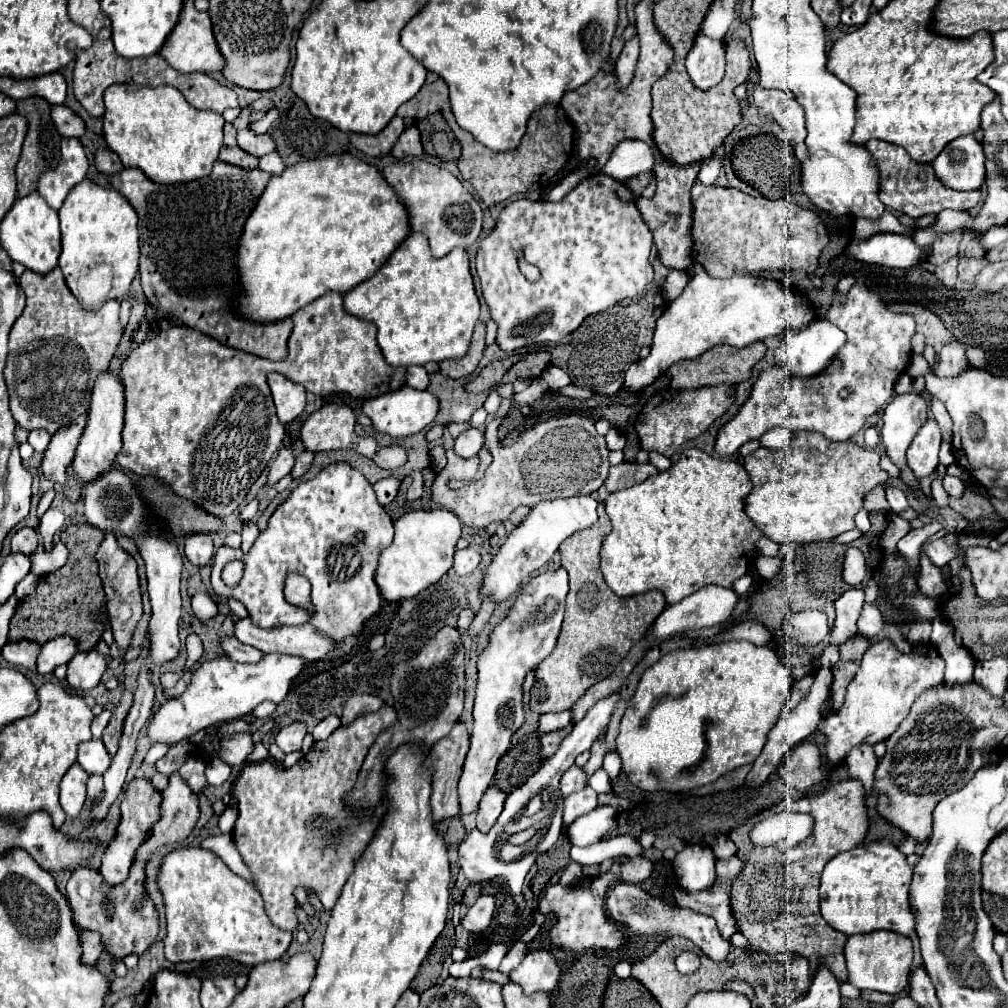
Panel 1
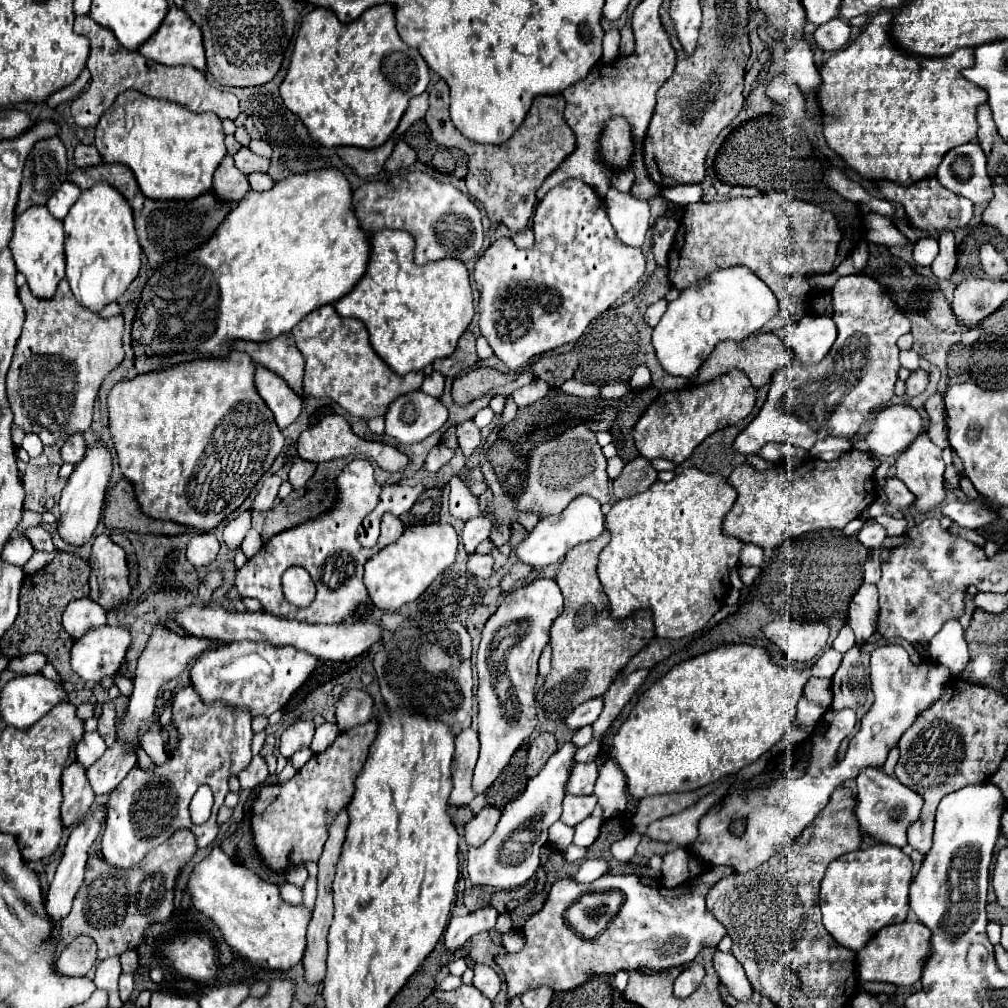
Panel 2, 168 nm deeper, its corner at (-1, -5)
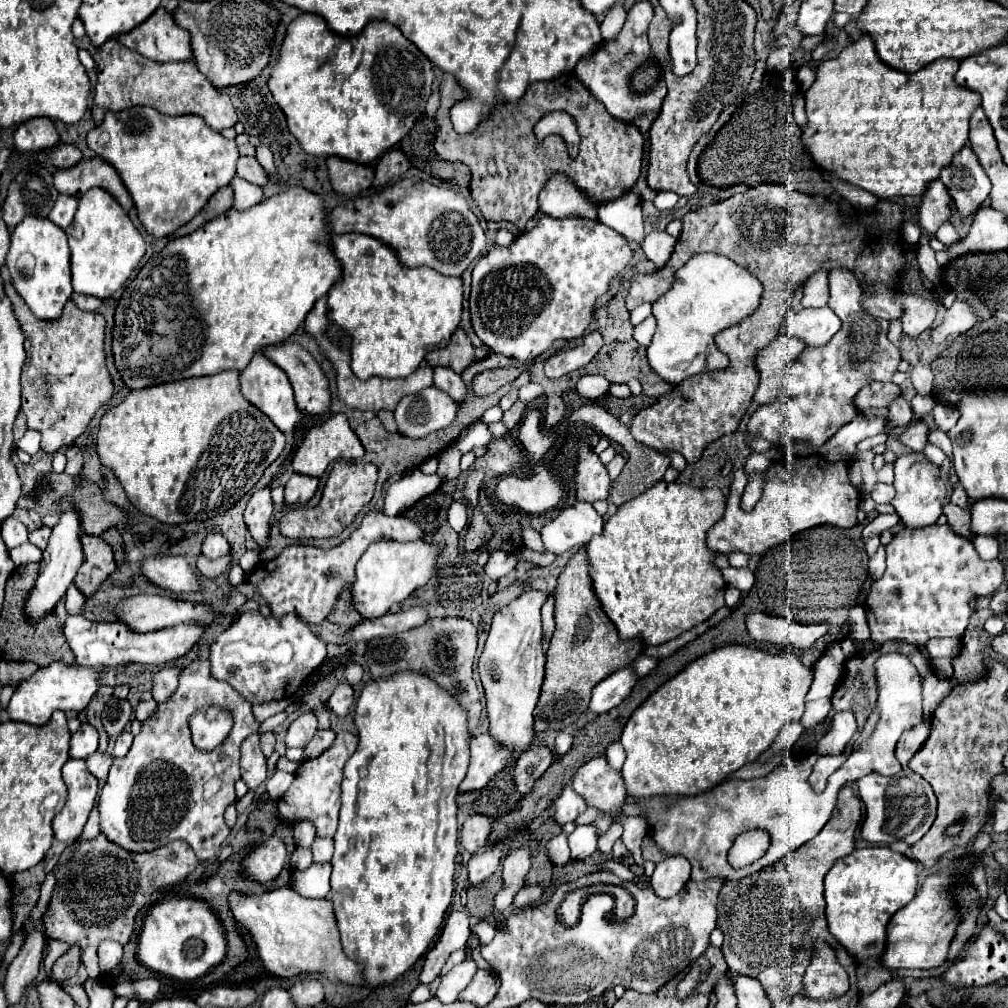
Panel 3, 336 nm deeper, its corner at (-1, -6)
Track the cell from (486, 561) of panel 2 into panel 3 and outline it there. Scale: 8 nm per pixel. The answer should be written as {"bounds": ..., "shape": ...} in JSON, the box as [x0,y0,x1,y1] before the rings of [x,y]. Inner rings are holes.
{"bounds":[485,552,517,580],"shape":[[[493,552],[491,556],[489,556],[489,562],[487,562],[487,566],[485,566],[485,572],[487,572],[487,576],[489,578],[493,578],[493,580],[497,580],[497,578],[503,578],[503,576],[507,576],[509,572],[513,572],[515,570],[515,566],[517,566],[517,556],[515,554],[509,554],[509,552]]]}

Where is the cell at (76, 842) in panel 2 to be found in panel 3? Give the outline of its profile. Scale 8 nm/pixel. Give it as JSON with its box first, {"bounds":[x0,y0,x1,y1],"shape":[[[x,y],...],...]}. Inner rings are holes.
{"bounds":[5,932,47,1004],"shape":[[[31,932],[27,934],[27,940],[19,952],[19,956],[11,962],[7,978],[5,978],[5,992],[7,992],[7,1000],[9,1004],[19,1002],[25,986],[31,984],[31,980],[37,976],[39,972],[39,964],[43,958],[43,950],[47,946],[47,936],[45,932]]]}

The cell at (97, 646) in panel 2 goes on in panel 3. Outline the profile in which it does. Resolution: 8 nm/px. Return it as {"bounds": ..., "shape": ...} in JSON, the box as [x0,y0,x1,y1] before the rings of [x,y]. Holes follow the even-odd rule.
{"bounds":[63,616,207,666],"shape":[[[67,616],[63,622],[63,634],[83,666],[121,666],[121,664],[167,664],[181,658],[199,644],[207,628],[197,628],[197,624],[177,624],[177,628],[163,628],[149,634],[137,634],[119,622],[91,622],[83,616]]]}

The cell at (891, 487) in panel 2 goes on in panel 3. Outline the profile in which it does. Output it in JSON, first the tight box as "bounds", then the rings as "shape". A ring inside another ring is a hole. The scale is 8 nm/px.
{"bounds":[871,484,895,502],"shape":[[[877,484],[871,492],[871,498],[875,502],[891,502],[895,496],[895,488],[891,484]]]}

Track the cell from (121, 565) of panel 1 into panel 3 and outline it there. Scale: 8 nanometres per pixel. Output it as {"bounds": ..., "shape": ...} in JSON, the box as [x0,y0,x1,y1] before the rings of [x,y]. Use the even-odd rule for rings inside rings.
{"bounds":[73,534,115,596],"shape":[[[81,534],[81,546],[85,558],[73,582],[85,596],[93,596],[105,580],[105,576],[109,576],[115,570],[115,560],[111,546],[99,536]]]}

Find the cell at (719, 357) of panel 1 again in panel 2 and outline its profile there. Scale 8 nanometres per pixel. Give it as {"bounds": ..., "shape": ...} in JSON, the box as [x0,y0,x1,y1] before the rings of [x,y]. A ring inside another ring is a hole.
{"bounds":[693,333,793,389],"shape":[[[757,333],[757,335],[751,335],[751,337],[747,337],[745,341],[739,341],[739,343],[723,341],[723,343],[719,343],[715,347],[713,355],[709,355],[709,359],[703,363],[703,367],[699,369],[699,373],[693,379],[693,383],[703,385],[703,383],[709,383],[715,377],[721,377],[723,373],[727,373],[731,369],[741,369],[749,377],[753,387],[757,389],[757,387],[765,385],[779,367],[787,365],[791,357],[793,357],[791,349],[779,337],[775,337],[773,333],[761,333],[761,335]]]}

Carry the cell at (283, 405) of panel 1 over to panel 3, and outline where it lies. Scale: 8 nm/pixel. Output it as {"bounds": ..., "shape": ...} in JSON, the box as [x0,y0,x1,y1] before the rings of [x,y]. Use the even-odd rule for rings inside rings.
{"bounds":[239,352,301,432],"shape":[[[257,352],[249,366],[239,374],[239,386],[241,386],[241,394],[253,404],[257,406],[263,414],[267,414],[271,418],[271,422],[281,430],[281,432],[291,432],[297,424],[297,420],[301,418],[301,412],[295,404],[295,398],[293,398],[293,390],[291,390],[291,384],[289,384],[289,378],[285,376],[285,372],[273,364],[263,352]]]}

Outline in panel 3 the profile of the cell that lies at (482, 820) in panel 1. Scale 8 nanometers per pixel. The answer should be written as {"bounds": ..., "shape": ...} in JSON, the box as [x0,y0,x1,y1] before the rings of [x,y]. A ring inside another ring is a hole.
{"bounds":[459,814,491,854],"shape":[[[473,814],[463,822],[459,832],[459,842],[467,852],[477,854],[485,850],[485,842],[489,834],[491,834],[491,820],[481,814]]]}

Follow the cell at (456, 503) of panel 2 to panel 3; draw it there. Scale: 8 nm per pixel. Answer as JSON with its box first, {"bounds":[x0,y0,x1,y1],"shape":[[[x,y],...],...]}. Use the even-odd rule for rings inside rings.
{"bounds":[449,502,469,532],"shape":[[[453,502],[449,508],[449,524],[455,532],[461,532],[467,526],[467,518],[469,518],[469,510],[463,502]]]}

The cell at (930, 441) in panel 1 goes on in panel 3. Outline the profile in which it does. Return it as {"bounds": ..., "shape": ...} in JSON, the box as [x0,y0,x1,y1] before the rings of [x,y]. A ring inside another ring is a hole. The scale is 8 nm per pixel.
{"bounds":[891,452,947,528],"shape":[[[909,452],[903,454],[895,460],[895,482],[893,482],[897,494],[891,500],[901,524],[905,528],[923,528],[923,526],[931,526],[939,520],[941,516],[941,508],[947,500],[947,486],[939,476],[939,468],[935,464],[931,464],[921,452]]]}

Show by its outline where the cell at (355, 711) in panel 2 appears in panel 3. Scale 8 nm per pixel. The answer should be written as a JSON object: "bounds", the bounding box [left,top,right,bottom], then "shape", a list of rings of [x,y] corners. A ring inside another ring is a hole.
{"bounds":[329,682,355,716],"shape":[[[339,682],[335,692],[329,698],[329,708],[337,714],[337,716],[347,716],[351,706],[353,706],[355,698],[353,698],[353,688],[347,682]]]}

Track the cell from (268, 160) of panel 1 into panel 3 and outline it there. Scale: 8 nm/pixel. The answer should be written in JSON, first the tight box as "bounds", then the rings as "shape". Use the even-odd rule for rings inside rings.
{"bounds":[231,178,263,210],"shape":[[[233,178],[231,188],[233,188],[233,208],[235,210],[249,210],[251,206],[263,200],[263,188],[249,184],[241,178]]]}

